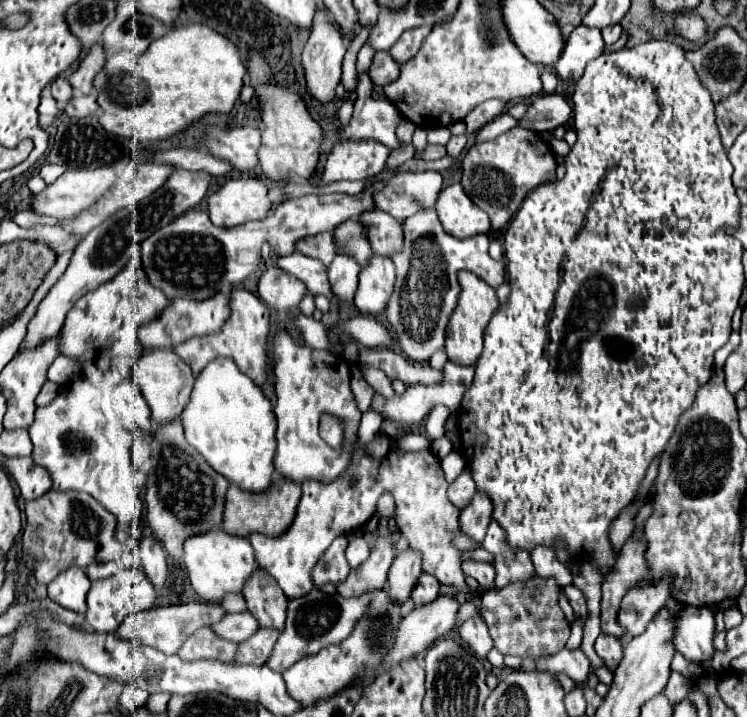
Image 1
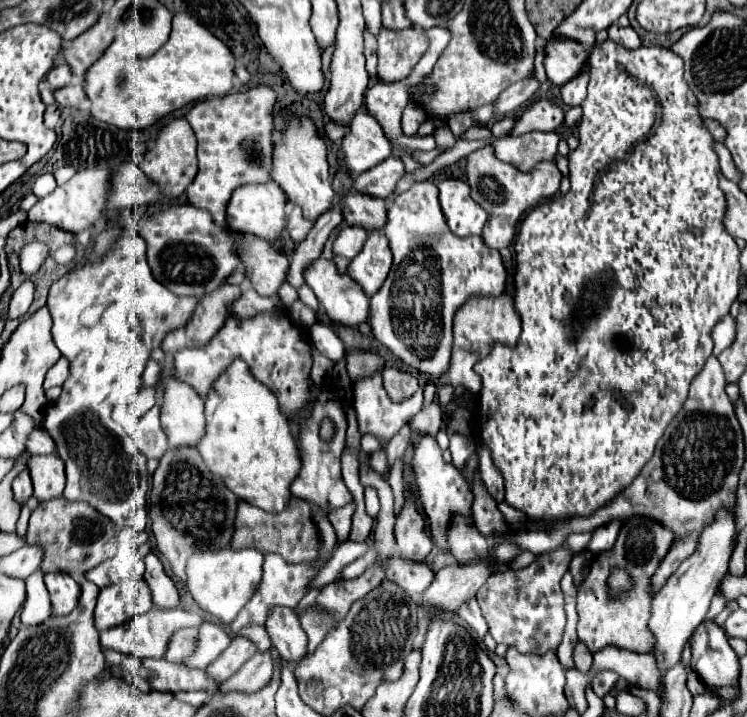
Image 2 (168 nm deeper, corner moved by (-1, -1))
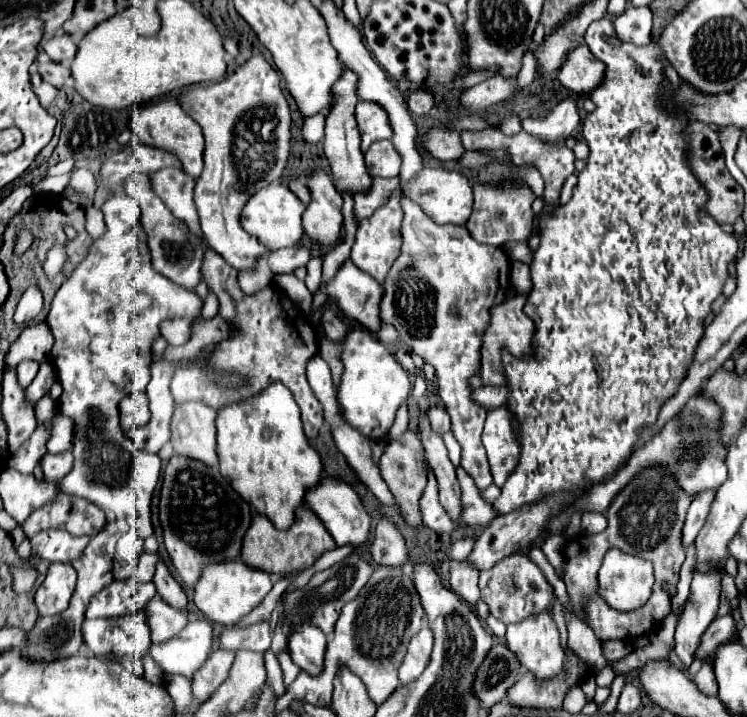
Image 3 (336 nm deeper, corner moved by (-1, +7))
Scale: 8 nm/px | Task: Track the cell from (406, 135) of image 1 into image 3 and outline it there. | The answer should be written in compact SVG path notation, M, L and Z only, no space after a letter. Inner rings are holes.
M414 91L406 97L406 103L414 115L426 115L434 105L434 97L426 91Z

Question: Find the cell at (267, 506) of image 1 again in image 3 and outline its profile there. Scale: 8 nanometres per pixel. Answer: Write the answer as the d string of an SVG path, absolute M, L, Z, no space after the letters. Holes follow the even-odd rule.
M300 505L296 511L296 519L288 529L276 529L270 519L264 515L254 515L250 529L242 539L240 559L250 563L250 567L260 567L270 575L298 575L306 567L310 567L324 551L334 549L336 543L332 535L322 527L322 521L308 509L308 505Z

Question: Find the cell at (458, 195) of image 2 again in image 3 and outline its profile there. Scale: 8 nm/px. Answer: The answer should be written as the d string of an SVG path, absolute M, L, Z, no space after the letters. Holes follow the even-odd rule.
M426 167L420 171L406 187L406 195L422 205L422 209L440 225L452 223L452 225L466 225L466 219L470 217L472 207L472 187L466 179L466 175L458 171L446 171L446 169L430 169Z

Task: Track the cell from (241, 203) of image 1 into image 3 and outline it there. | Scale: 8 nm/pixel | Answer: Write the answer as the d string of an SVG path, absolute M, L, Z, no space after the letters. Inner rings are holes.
M274 181L266 187L262 187L262 191L256 191L248 201L246 207L242 209L242 229L248 231L250 235L254 235L256 239L260 239L270 251L282 249L282 247L294 247L300 237L302 237L302 213L304 213L304 205L300 203L300 199L288 189L288 185L284 185L282 181Z

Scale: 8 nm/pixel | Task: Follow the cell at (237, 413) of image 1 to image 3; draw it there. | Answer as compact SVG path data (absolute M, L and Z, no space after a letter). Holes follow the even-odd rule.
M272 383L246 403L222 407L216 415L218 465L234 491L250 503L256 513L266 515L278 529L294 521L294 511L304 503L304 493L314 487L322 473L320 455L302 435L300 409L282 383Z

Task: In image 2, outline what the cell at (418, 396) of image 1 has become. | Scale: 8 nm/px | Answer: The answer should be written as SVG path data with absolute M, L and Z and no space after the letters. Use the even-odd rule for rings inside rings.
M382 367L378 371L374 371L372 375L366 375L366 377L358 379L352 385L352 391L354 391L352 405L354 405L354 411L356 411L360 433L362 435L370 433L370 435L374 435L384 445L388 445L388 441L400 431L400 427L422 409L422 389L418 389L412 397L408 397L408 399L404 399L400 403L394 403L388 397L388 393L384 389L384 383L382 383Z

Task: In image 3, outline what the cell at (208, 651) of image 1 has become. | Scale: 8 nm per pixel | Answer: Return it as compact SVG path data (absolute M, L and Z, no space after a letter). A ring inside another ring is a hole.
M156 595L148 607L146 613L150 617L150 631L152 631L152 643L166 643L166 639L172 639L174 635L178 635L178 631L182 631L182 627L186 627L188 623L188 615L182 609L174 609L168 603L162 601L160 595Z

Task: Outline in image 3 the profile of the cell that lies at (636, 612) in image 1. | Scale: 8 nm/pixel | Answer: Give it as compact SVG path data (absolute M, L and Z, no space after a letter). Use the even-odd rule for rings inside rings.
M704 491L704 493L696 495L694 501L690 503L690 509L688 509L688 515L686 515L686 523L684 523L684 529L682 529L682 545L686 549L688 549L688 545L694 543L698 531L702 529L712 499L714 499L714 491Z

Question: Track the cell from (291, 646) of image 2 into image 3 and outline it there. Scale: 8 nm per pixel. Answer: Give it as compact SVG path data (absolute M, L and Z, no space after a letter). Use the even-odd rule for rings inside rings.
M302 623L294 627L288 637L288 653L292 661L310 675L318 675L322 671L326 651L326 635L318 631L312 623Z

